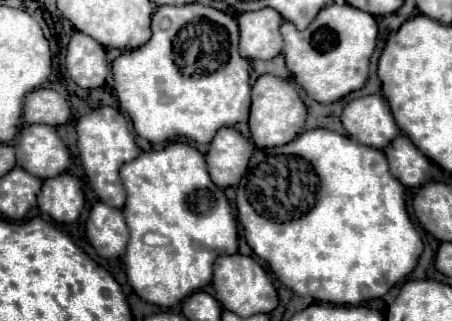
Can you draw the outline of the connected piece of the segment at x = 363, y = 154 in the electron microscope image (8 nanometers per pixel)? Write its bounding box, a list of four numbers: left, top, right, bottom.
[238,129,422,305]

